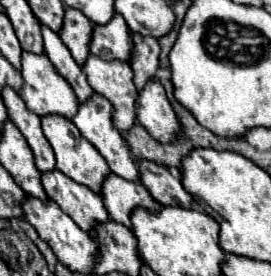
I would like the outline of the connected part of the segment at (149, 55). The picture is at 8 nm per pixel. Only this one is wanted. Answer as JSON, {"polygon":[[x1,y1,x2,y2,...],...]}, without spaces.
{"polygon":[[130,32,130,34,132,34,134,48,132,48,128,64,134,74,134,86,142,90,146,80,152,80,158,70,160,46,158,46,158,40,152,36,142,36,138,32]]}

